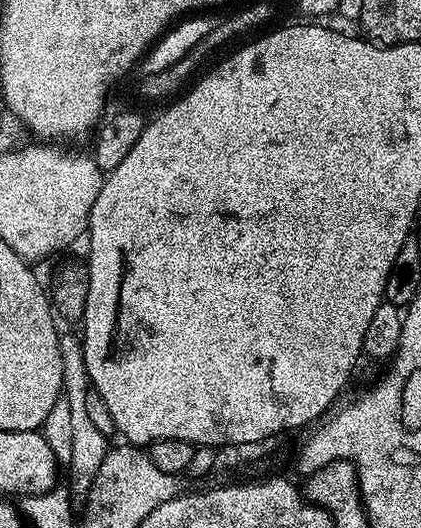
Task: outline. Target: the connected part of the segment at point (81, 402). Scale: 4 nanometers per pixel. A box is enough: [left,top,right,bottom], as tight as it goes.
[58,321,110,501]

